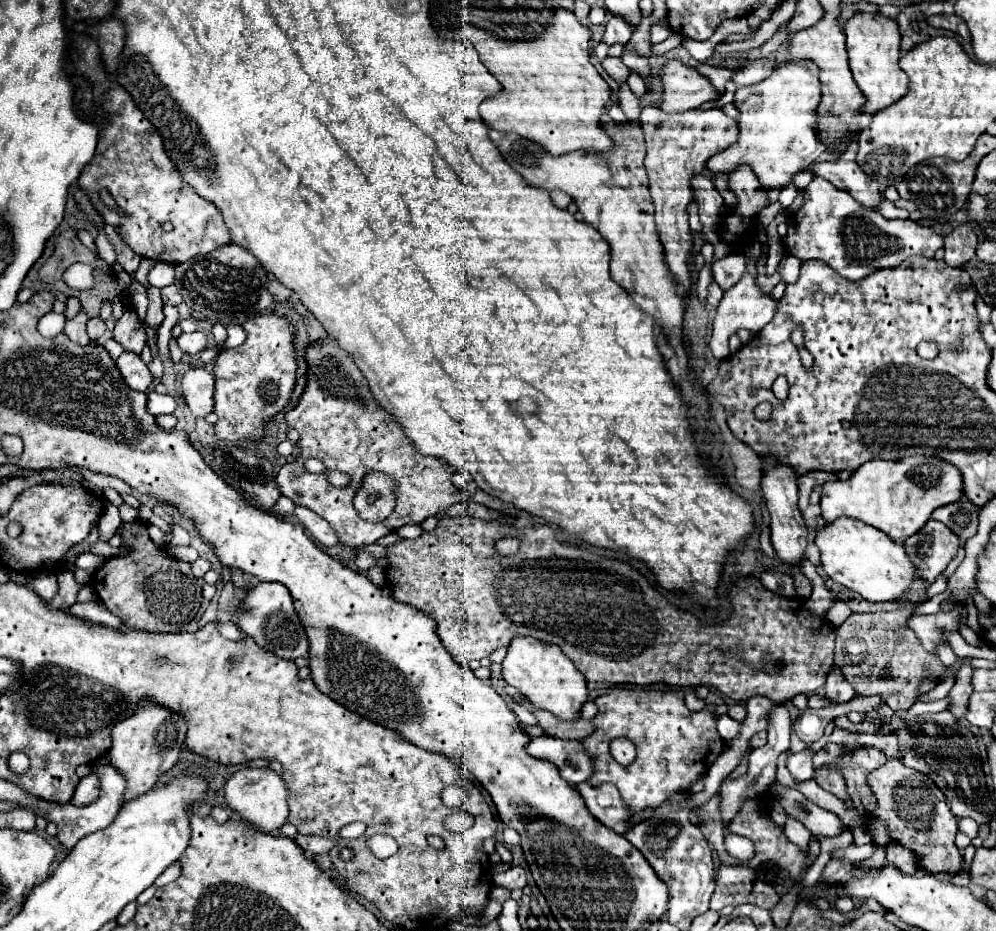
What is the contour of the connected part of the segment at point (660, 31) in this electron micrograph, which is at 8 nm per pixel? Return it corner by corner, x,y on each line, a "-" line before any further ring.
657,21
657,23
651,27
651,41
653,41
653,43
665,41
669,35
671,35
671,31
669,31
667,25
661,23
661,21

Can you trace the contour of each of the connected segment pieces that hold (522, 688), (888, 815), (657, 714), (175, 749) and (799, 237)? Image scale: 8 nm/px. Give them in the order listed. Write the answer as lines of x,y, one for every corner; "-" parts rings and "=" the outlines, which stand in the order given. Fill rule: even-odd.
533,637
513,639
513,645
507,649
501,675
505,683
513,685
531,705
553,713
559,721
577,721
579,711
587,701
585,677
577,671
573,661
569,661
561,649
555,649
555,645
533,641
=
889,759
867,777
867,785
877,797
875,817
885,821
887,833
895,843
915,853
919,869
929,875
959,873
965,869
963,855
955,847
957,819
949,811
945,795
927,775
905,767
901,759
=
611,689
597,697
595,705
599,707
593,719
597,729
583,739
585,745
597,753
597,773
593,773
589,783
613,783
633,813
643,811
647,805
657,807
675,793
685,793
725,749
715,729
713,707
691,713
685,707
681,691
-
617,737
635,741
637,757
627,767
619,765
609,753
609,743
=
141,701
135,715
113,727
109,763
127,779
123,800
129,801
147,793
159,781
159,777
177,763
185,733
187,721
181,715
159,705
151,705
149,701
=
815,177
809,183
809,187
805,189
805,205
799,211
795,211
791,215
791,219
787,221
787,235
783,237
783,247
787,249
789,255
793,255
801,261
821,259
829,267
833,267
841,277
845,277
849,281
859,281
861,277
867,277
869,273
873,273
877,269
897,267
911,255
925,255
931,259
943,247
943,235
933,231
931,227
919,225
911,219
905,219
905,221
885,219
877,211
861,209
861,205
857,205
857,201
849,193
837,189
833,183
825,181
823,177

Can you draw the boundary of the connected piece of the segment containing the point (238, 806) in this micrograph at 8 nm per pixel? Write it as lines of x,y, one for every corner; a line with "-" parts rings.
239,769
231,779
225,783
225,799
229,809
233,809
239,819
251,823
263,833
273,833
283,827
287,821
287,787
285,781
273,773
271,769

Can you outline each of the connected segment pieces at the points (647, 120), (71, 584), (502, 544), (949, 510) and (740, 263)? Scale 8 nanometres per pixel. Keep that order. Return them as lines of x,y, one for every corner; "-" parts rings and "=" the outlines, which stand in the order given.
651,105
641,113
641,129
645,133
647,157
645,167
649,173
649,191
655,203
655,225
661,237
663,255
673,279
685,287
685,293
691,293
691,271
689,271
689,255
693,249
693,235
689,229
689,203
695,199
691,189
691,179
705,171
705,163
725,151
731,143
737,141
735,121
729,119
721,109
691,109
687,117
665,115
=
61,571
61,573
57,575
57,581
59,581
59,595
63,597
65,605
71,607
71,605
75,603
75,597
77,597
79,589
85,587
85,583
77,583
71,571
=
501,539
497,543
497,551
501,555
513,555
517,549
519,549
519,541
517,539
=
963,497
953,505
943,505
933,511
933,519
945,523
959,539
971,539
977,533
977,513
979,509
=
731,253
731,255
727,255
727,257
713,263
713,277
715,277
717,285
723,291
727,291
729,287
733,287
741,279
745,267
747,267
745,265
745,255

